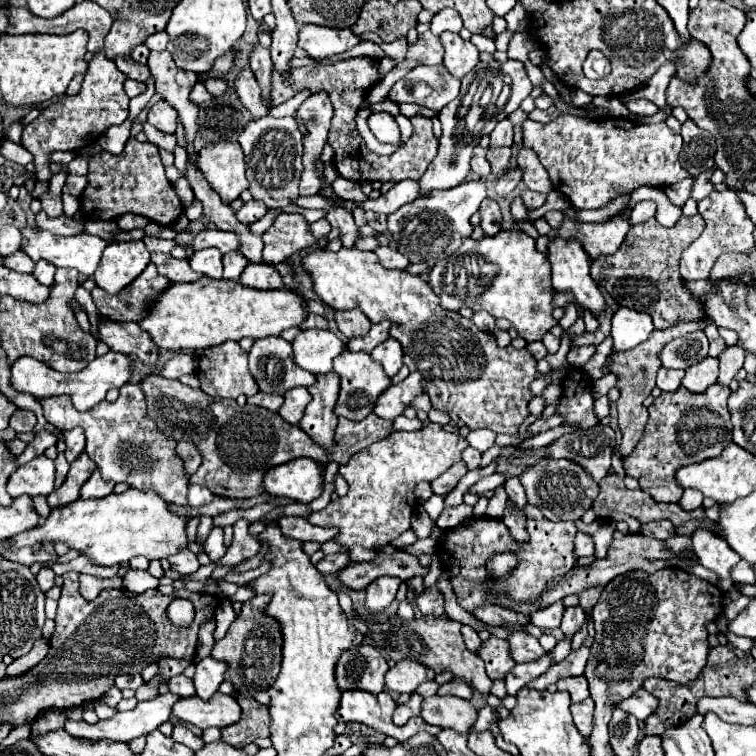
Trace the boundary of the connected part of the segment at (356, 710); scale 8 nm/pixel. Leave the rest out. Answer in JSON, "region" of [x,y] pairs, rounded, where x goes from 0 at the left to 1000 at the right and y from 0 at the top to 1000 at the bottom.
{"region":[[[456,913],[443,950],[448,955],[475,955],[493,966],[509,968],[522,979],[538,979],[549,968],[562,967],[573,974],[583,968],[578,960],[567,960],[556,947],[542,951],[536,960],[522,960],[517,947],[522,939],[522,926],[512,918],[491,918],[483,913]]]}

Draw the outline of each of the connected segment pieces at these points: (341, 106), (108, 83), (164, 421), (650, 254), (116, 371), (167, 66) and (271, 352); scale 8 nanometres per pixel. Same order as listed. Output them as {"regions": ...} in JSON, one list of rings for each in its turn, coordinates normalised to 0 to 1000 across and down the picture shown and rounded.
{"regions":[[[[475,74],[475,77],[464,77],[464,79],[454,79],[448,85],[440,87],[425,87],[425,85],[414,85],[414,87],[398,87],[398,90],[385,90],[380,101],[369,98],[361,93],[358,98],[358,130],[356,138],[366,140],[380,135],[382,130],[388,130],[393,122],[398,119],[409,119],[411,124],[417,122],[433,122],[438,130],[438,138],[443,143],[443,153],[440,153],[440,167],[435,175],[435,190],[440,196],[440,217],[443,225],[451,235],[456,238],[467,238],[475,243],[483,241],[512,241],[512,238],[554,238],[565,220],[570,217],[570,212],[578,204],[578,183],[570,175],[570,159],[560,156],[560,153],[544,153],[544,164],[546,164],[546,177],[544,183],[530,190],[530,196],[525,201],[520,201],[517,206],[501,206],[493,204],[483,190],[480,183],[472,175],[472,164],[470,164],[470,153],[483,132],[483,124],[488,122],[491,114],[496,114],[499,108],[504,108],[507,101],[501,95],[501,79],[499,77],[488,77],[488,74]]],[[[139,66],[123,71],[115,95],[110,98],[110,111],[104,124],[81,127],[65,138],[44,161],[30,169],[28,190],[44,204],[44,220],[49,238],[65,238],[65,206],[70,201],[97,201],[110,193],[126,190],[128,183],[149,164],[163,164],[171,151],[171,127],[163,119],[165,101],[152,90],[152,85],[139,74]]],[[[194,497],[189,505],[189,519],[194,529],[194,542],[200,545],[200,553],[208,556],[210,566],[221,571],[221,577],[231,582],[253,582],[263,590],[269,614],[263,622],[250,632],[253,640],[269,640],[279,646],[284,656],[292,659],[335,659],[348,653],[345,648],[345,632],[348,627],[369,616],[374,611],[406,603],[419,608],[422,614],[446,611],[448,616],[459,614],[467,601],[485,593],[493,585],[501,585],[517,574],[520,556],[507,556],[496,548],[488,548],[485,553],[470,558],[448,550],[448,561],[443,566],[440,590],[438,595],[422,593],[406,571],[401,571],[396,563],[380,561],[366,545],[358,545],[353,540],[337,537],[316,537],[311,529],[295,529],[295,526],[276,526],[266,516],[255,516],[237,503],[221,503],[208,497]]],[[[927,283],[914,288],[901,286],[890,302],[874,299],[866,288],[840,296],[819,331],[808,339],[790,339],[782,344],[782,365],[784,370],[800,381],[819,405],[851,410],[861,415],[866,434],[888,434],[898,426],[922,426],[933,423],[933,407],[919,397],[919,392],[906,378],[903,365],[898,362],[898,341],[901,333],[925,315],[933,302],[933,291]]],[[[142,466],[139,471],[131,471],[120,481],[115,481],[115,487],[110,492],[81,495],[81,492],[67,489],[62,481],[46,476],[41,471],[30,471],[30,474],[22,474],[15,481],[15,508],[17,508],[20,516],[41,521],[49,529],[62,526],[62,524],[83,524],[83,521],[89,521],[89,524],[94,524],[97,537],[110,545],[110,542],[118,542],[126,534],[131,534],[139,526],[144,513],[160,513],[163,508],[168,508],[171,500],[173,500],[173,481],[176,481],[176,476],[168,468],[163,468],[163,466]]],[[[200,69],[197,74],[197,93],[205,101],[205,116],[208,124],[218,135],[224,135],[239,153],[239,161],[247,172],[247,185],[250,185],[250,204],[255,212],[261,212],[261,201],[255,198],[255,183],[261,175],[261,151],[263,143],[250,132],[250,122],[255,111],[261,108],[258,98],[250,98],[229,82],[224,69]]],[[[372,444],[337,450],[329,466],[329,489],[348,519],[377,521],[382,513],[417,508],[417,497],[390,481],[385,452]]]]}

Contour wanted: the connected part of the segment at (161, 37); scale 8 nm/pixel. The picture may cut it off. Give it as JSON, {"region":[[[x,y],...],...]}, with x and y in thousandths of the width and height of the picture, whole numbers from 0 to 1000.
{"region":[[[208,42],[205,48],[197,48],[197,53],[192,56],[192,61],[197,66],[218,66],[221,56],[224,56],[224,48],[218,42]]]}

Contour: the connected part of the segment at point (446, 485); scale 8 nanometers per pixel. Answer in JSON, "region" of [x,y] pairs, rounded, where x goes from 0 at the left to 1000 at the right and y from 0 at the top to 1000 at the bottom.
{"region":[[[612,611],[599,614],[599,616],[597,616],[594,622],[589,622],[583,630],[578,630],[575,635],[570,635],[570,646],[573,646],[573,651],[589,656],[591,651],[597,651],[597,648],[604,643],[607,632],[610,632],[615,624],[618,624],[618,619],[615,619]]]}

